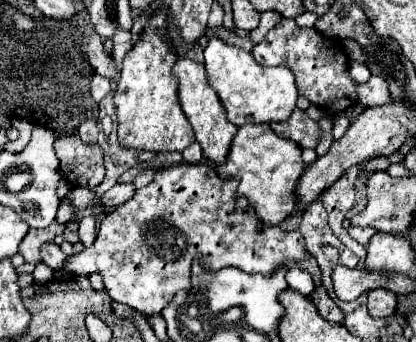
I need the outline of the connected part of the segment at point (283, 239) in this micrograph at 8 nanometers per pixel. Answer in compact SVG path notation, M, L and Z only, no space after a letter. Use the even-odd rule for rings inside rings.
M200 162L178 164L158 170L154 174L154 180L146 188L136 190L136 194L128 202L120 204L114 212L106 214L94 244L84 252L70 256L64 270L84 276L98 272L104 278L104 286L112 300L128 304L140 310L142 314L150 316L160 314L162 308L168 302L172 302L178 290L190 288L190 264L196 254L202 256L204 268L210 270L234 266L244 272L262 274L270 274L272 270L284 266L284 260L298 262L300 258L308 256L300 232L284 232L278 226L262 222L248 198L236 192L236 180L224 182L210 164Z

